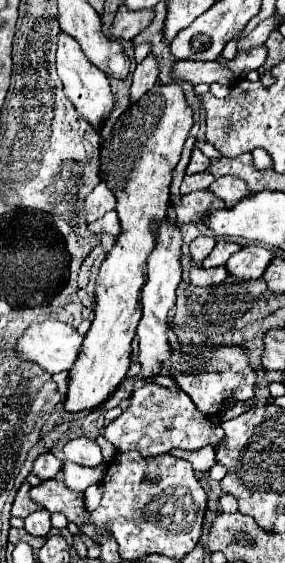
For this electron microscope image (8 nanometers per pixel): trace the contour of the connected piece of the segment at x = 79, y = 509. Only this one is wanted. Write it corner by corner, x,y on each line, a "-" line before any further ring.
53,478
53,480
47,480
47,482
41,482
39,486
31,488
31,498
47,508
49,512
61,512
69,518
69,522
77,524
79,530
89,536
95,544
99,544
99,534
111,534
111,530
107,526
101,526
97,530
95,522
91,520
91,514
89,510
85,508
85,496
83,492
75,492
75,490
69,490
63,480
59,478

